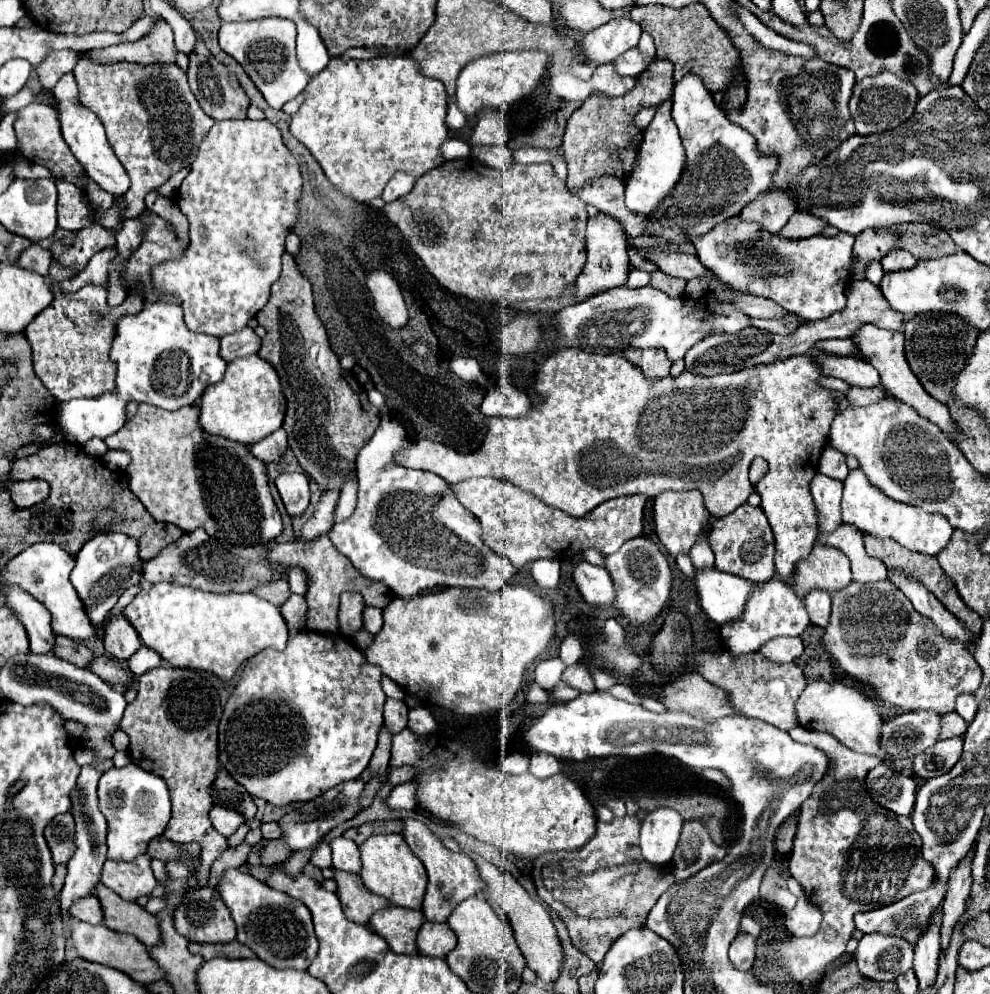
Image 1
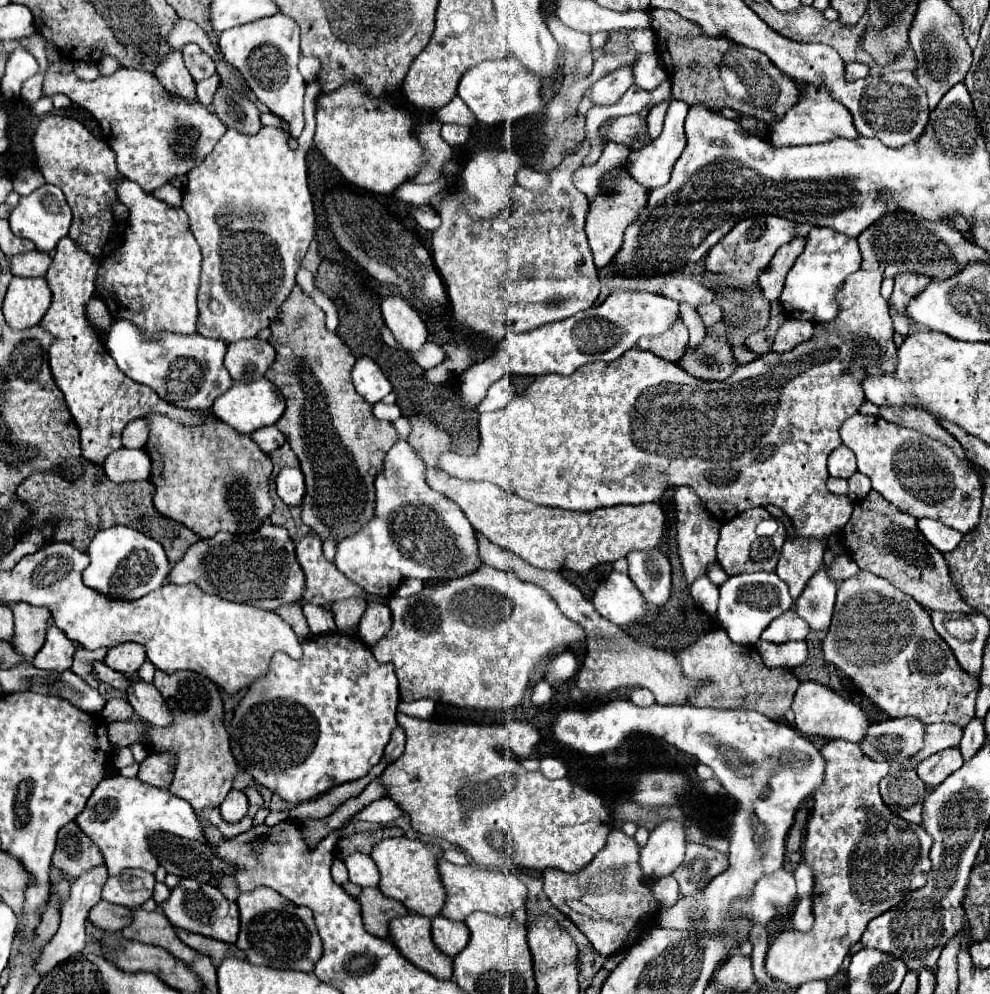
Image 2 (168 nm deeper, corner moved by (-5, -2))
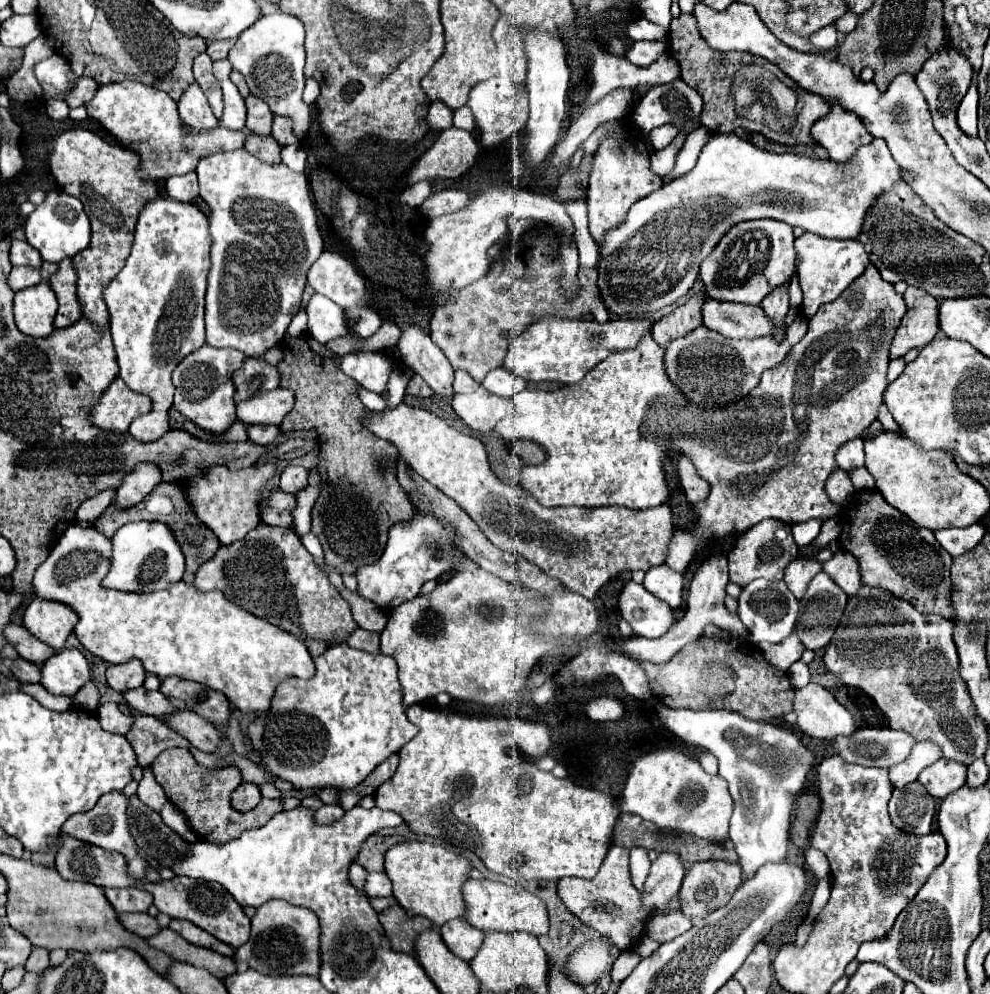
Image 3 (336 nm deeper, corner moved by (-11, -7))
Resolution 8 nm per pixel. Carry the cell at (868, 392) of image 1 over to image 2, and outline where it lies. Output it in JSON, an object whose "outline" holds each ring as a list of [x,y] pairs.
{"outline":[[[879,406],[879,416],[885,418],[887,422],[921,430],[923,434],[927,434],[927,436],[931,436],[931,438],[937,438],[937,440],[945,442],[947,446],[951,446],[951,450],[953,450],[959,458],[965,458],[965,452],[963,452],[961,444],[959,444],[947,430],[943,430],[943,428],[931,418],[931,414],[927,414],[927,412],[923,412],[923,410],[893,410],[893,406]]]}

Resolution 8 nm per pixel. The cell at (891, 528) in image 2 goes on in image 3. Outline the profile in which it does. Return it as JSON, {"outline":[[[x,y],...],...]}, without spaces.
{"outline":[[[875,489],[857,491],[853,501],[839,511],[837,519],[841,523],[839,543],[845,551],[857,557],[863,585],[889,591],[891,595],[909,601],[925,615],[937,613],[945,619],[953,619],[949,579],[953,557],[947,555],[929,529],[917,527]]]}

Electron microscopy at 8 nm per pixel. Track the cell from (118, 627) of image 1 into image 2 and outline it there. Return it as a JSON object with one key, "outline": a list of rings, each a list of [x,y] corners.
{"outline":[[[123,642],[121,646],[109,648],[105,656],[105,664],[123,674],[135,674],[139,666],[145,662],[145,648],[141,644]]]}

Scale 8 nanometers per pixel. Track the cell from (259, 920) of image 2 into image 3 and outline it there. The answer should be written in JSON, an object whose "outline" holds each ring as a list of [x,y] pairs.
{"outline":[[[267,901],[263,907],[257,909],[257,915],[251,919],[251,937],[249,941],[239,947],[233,955],[235,961],[247,963],[251,969],[267,975],[317,975],[321,961],[319,961],[319,923],[313,911],[295,907],[287,901]]]}

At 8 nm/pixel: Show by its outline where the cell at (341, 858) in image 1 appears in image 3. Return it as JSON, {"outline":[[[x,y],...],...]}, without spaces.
{"outline":[[[369,873],[365,883],[365,893],[369,897],[389,897],[393,893],[389,877],[385,873]]]}

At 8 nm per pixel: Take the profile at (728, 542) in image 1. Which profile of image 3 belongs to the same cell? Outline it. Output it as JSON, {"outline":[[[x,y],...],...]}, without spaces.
{"outline":[[[765,519],[751,527],[747,533],[737,537],[737,543],[733,551],[727,555],[729,557],[729,577],[733,583],[745,587],[757,577],[771,579],[771,581],[781,581],[785,567],[799,557],[799,547],[793,541],[791,535],[791,525],[775,519]]]}

